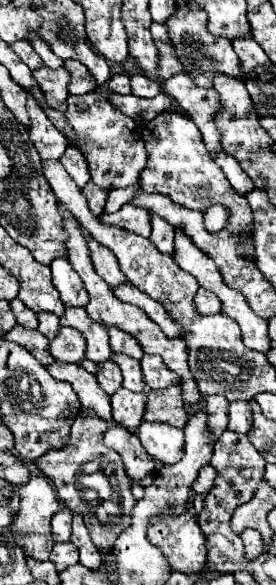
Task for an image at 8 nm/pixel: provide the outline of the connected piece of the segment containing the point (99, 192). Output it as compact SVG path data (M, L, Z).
M90 180L90 182L82 188L82 192L84 192L84 196L88 198L90 210L92 210L96 216L100 216L102 210L104 210L106 198L108 198L108 190L102 190L100 186L96 186L96 184Z

